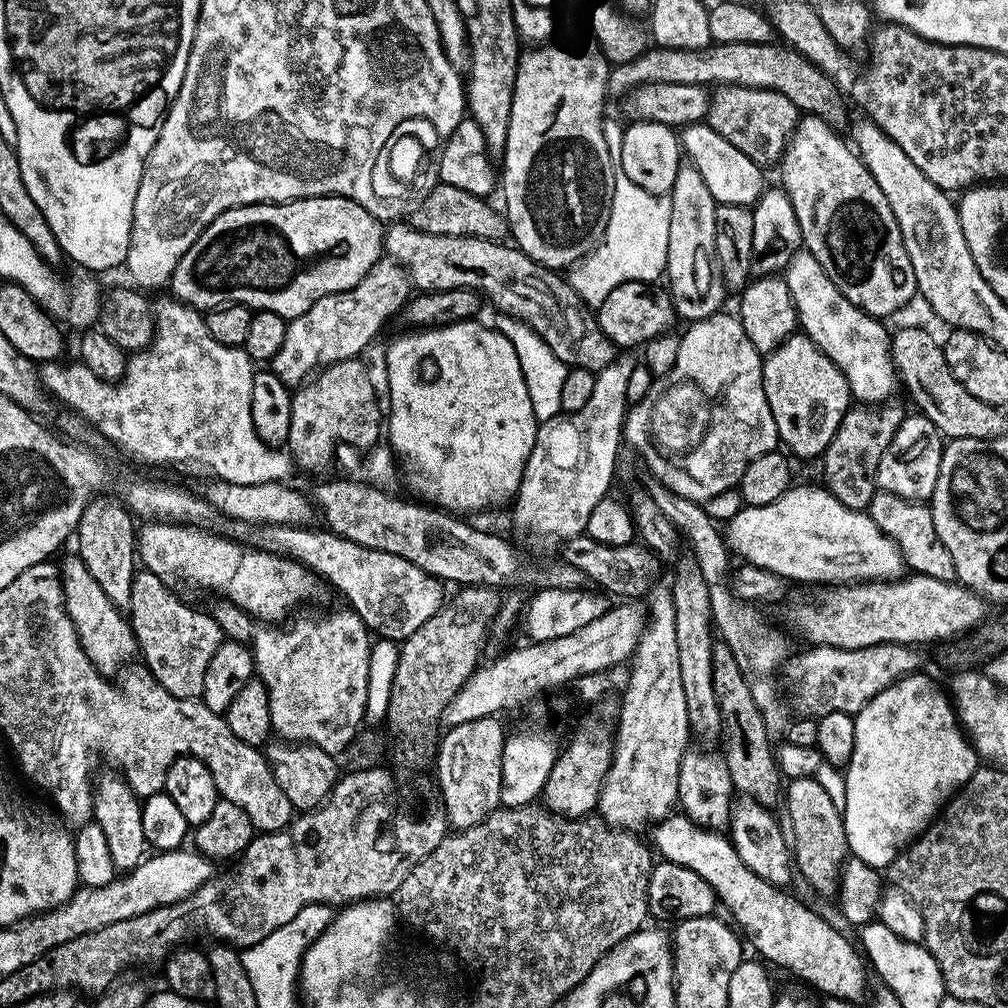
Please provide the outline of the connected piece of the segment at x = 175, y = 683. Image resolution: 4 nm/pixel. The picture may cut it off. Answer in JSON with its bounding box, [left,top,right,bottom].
[127,570,226,700]

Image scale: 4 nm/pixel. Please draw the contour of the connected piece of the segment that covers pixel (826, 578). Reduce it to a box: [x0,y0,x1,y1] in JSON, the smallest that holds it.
[726,484,906,586]

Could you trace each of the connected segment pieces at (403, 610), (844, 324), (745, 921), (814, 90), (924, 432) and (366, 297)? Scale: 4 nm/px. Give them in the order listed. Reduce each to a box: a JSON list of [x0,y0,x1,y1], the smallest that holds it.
[[122,480,446,642],[782,250,898,404],[653,812,868,1001],[608,42,844,126],[876,415,946,502],[270,262,414,386]]

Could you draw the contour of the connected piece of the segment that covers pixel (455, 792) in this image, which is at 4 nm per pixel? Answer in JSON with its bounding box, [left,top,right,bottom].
[434,715,506,829]

